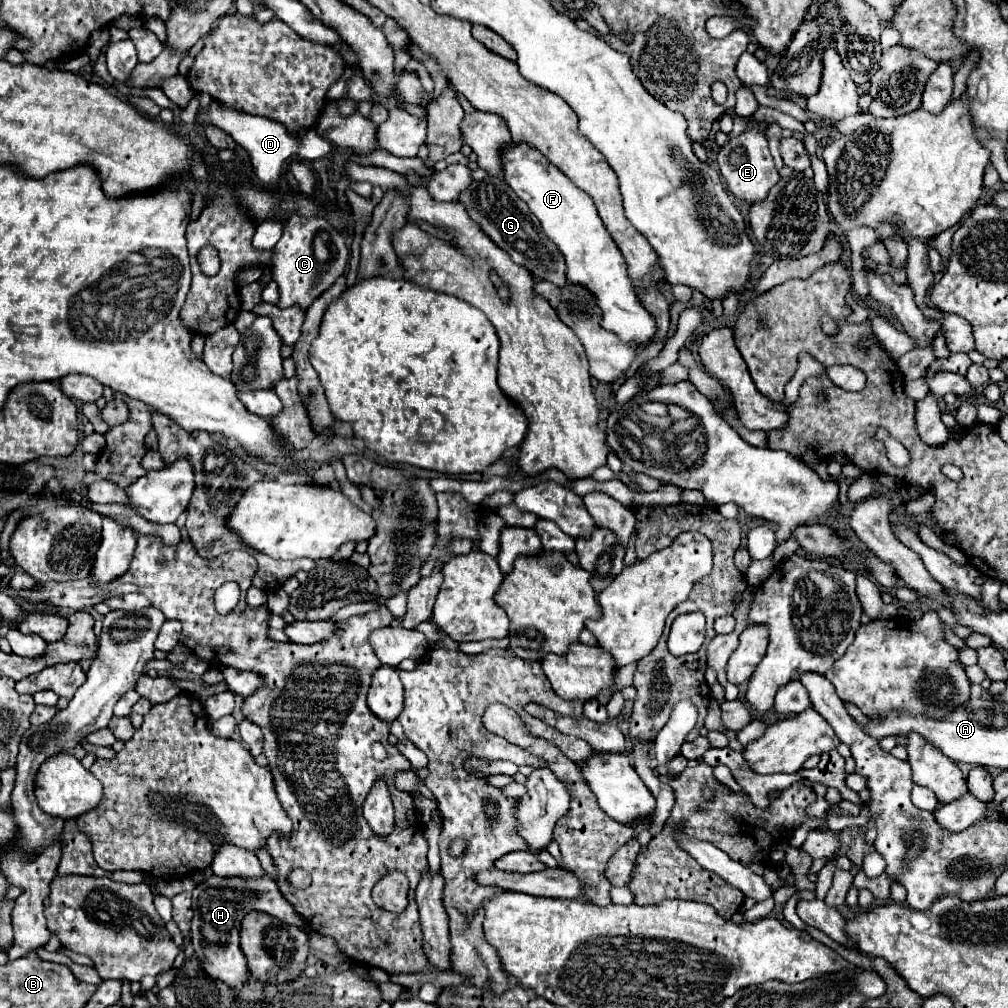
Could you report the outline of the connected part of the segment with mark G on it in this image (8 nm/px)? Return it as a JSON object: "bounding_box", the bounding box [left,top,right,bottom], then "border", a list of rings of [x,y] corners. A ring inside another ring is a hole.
{"bounding_box":[457,176,567,288],"border":[[[485,176],[481,182],[475,182],[473,184],[473,190],[471,190],[471,184],[469,184],[459,194],[457,200],[467,208],[469,218],[473,222],[477,222],[479,228],[501,250],[505,250],[515,264],[519,264],[525,270],[529,270],[535,280],[547,280],[547,282],[553,282],[555,286],[561,286],[561,288],[567,284],[567,278],[565,278],[565,258],[563,258],[563,254],[545,236],[539,220],[531,214],[531,210],[527,208],[527,204],[511,190],[511,186],[503,178]]]}

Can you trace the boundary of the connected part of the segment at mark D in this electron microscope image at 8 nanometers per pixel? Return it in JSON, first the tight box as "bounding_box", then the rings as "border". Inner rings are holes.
{"bounding_box":[195,100,337,188],"border":[[[215,100],[207,108],[197,110],[195,122],[201,124],[201,126],[215,126],[219,130],[225,130],[241,148],[245,148],[249,152],[249,158],[253,160],[251,164],[253,164],[255,176],[267,188],[275,188],[279,184],[281,170],[283,170],[287,158],[297,154],[303,160],[317,160],[317,158],[323,158],[327,154],[333,154],[335,148],[337,148],[337,146],[333,146],[333,142],[319,136],[315,128],[305,130],[305,134],[291,134],[281,122],[275,122],[275,120],[263,118],[263,116],[243,114],[243,112],[231,110],[231,108],[219,104]]]}

